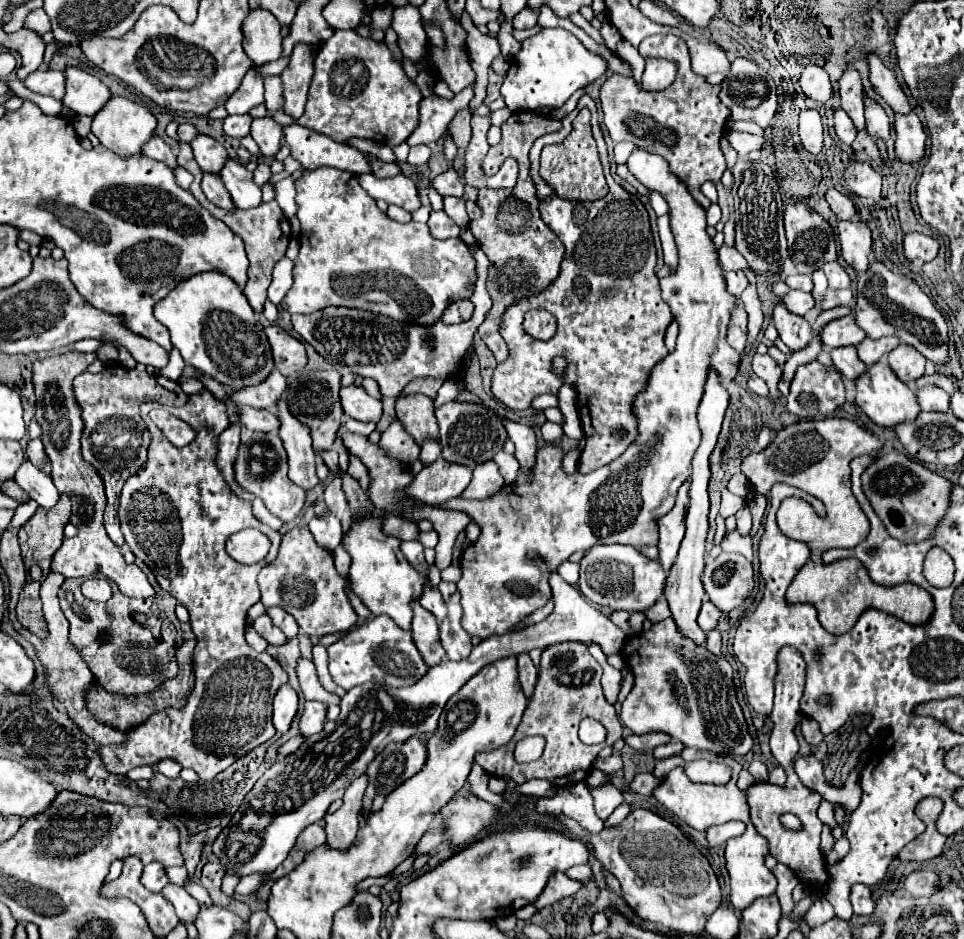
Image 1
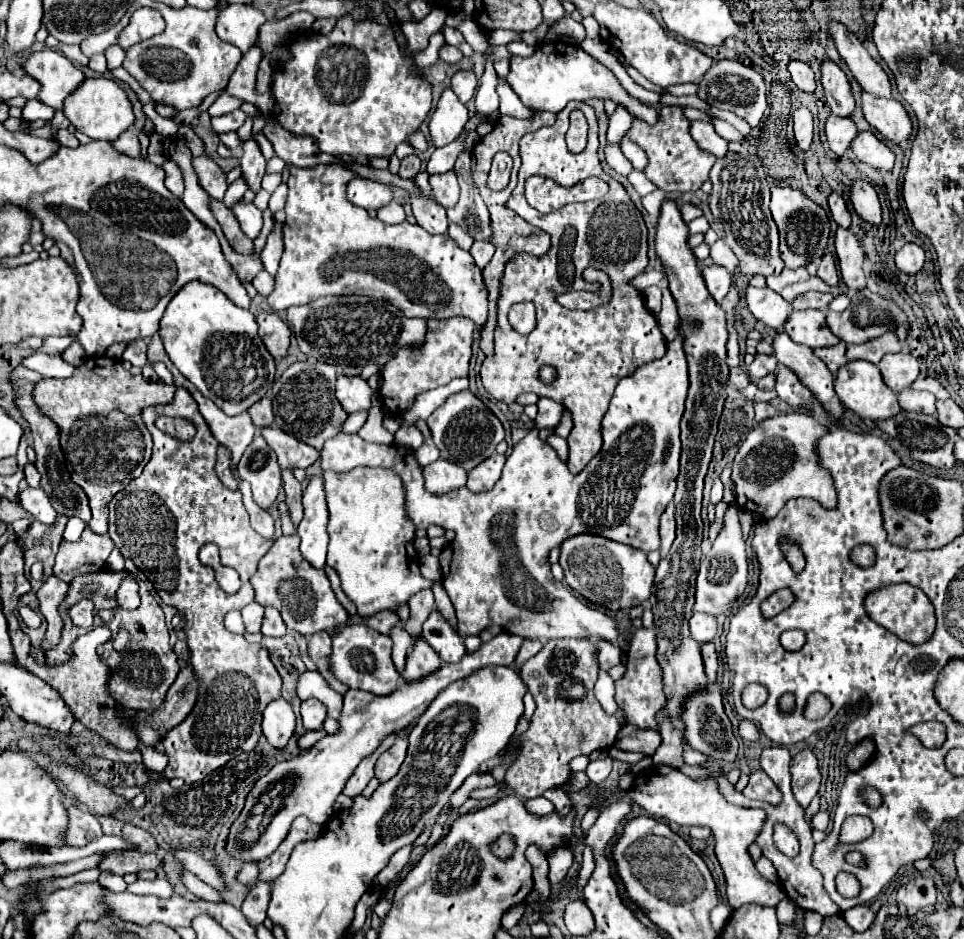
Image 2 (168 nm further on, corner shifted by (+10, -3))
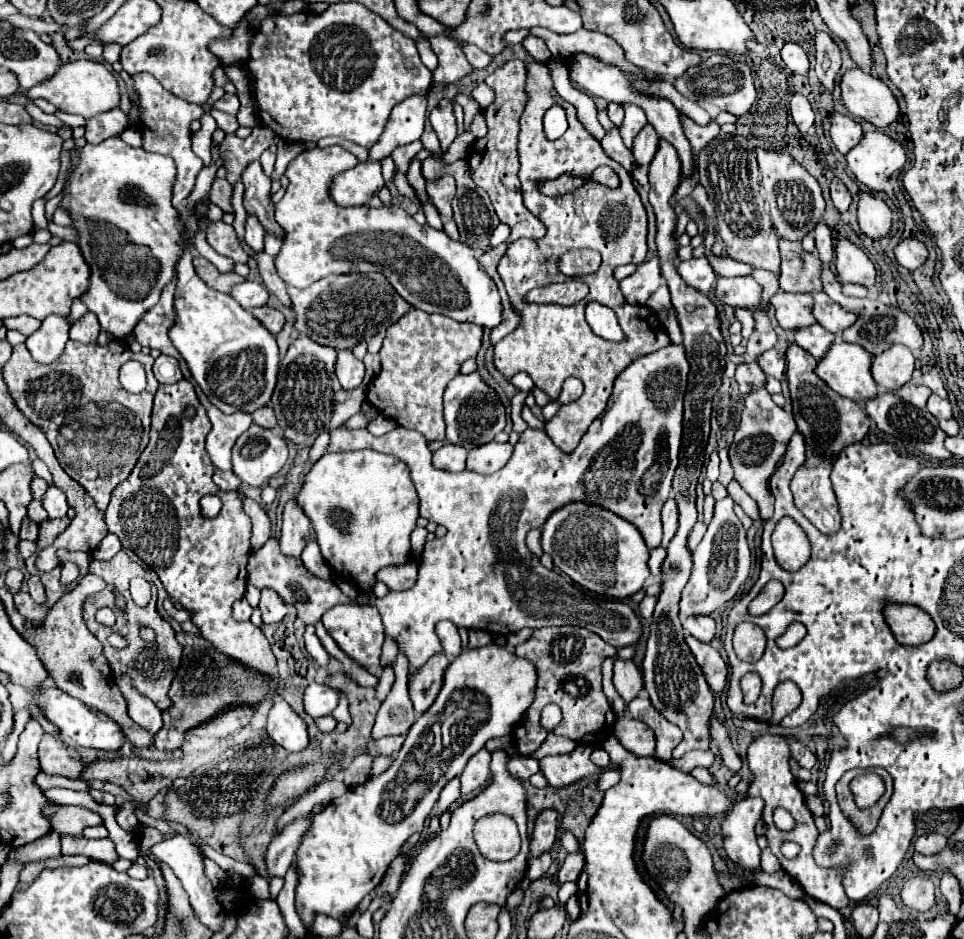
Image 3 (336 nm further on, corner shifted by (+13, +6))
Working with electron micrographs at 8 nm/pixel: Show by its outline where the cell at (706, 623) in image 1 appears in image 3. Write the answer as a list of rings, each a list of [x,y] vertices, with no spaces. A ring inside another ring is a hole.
[[[692,615],[692,617],[686,617],[682,621],[682,627],[694,635],[696,639],[704,641],[704,643],[710,643],[714,633],[716,633],[716,625],[714,625],[714,619],[710,615]]]

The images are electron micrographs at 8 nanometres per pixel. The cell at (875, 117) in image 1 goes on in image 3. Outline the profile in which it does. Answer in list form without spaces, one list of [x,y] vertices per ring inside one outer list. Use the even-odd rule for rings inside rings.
[[[868,131],[862,143],[846,155],[848,167],[856,179],[870,189],[882,189],[882,179],[888,179],[894,171],[906,163],[906,153],[900,143],[880,131]]]

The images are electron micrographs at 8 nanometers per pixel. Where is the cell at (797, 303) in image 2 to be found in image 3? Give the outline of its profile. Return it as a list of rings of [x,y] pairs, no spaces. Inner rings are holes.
[[[780,239],[780,255],[782,255],[782,273],[780,287],[788,293],[814,293],[822,291],[820,269],[822,263],[816,253],[794,253],[804,251],[800,243]]]

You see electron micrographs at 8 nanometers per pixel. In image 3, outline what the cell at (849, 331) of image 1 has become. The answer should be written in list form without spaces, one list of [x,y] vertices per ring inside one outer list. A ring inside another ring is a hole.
[[[778,291],[778,295],[774,295],[770,303],[776,309],[778,325],[788,333],[794,333],[796,329],[810,327],[816,323],[812,315],[812,295],[794,295]]]

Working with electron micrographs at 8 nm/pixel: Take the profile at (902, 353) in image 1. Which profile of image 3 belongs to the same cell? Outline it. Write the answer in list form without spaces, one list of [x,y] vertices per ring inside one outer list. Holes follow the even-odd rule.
[[[894,345],[884,353],[876,355],[872,361],[872,377],[884,389],[900,389],[904,383],[912,379],[914,371],[914,355],[908,347]]]

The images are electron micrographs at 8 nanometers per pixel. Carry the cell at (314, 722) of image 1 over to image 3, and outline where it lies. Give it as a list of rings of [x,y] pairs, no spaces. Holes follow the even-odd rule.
[[[312,683],[304,691],[304,709],[310,717],[318,719],[330,715],[338,705],[338,695],[334,689],[322,683]]]

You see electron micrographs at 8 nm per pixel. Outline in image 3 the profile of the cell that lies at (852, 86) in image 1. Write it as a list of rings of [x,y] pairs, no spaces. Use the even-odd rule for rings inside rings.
[[[816,31],[814,41],[816,41],[816,67],[814,67],[816,75],[828,91],[834,91],[834,79],[842,65],[840,49],[832,41],[832,37],[822,31]]]

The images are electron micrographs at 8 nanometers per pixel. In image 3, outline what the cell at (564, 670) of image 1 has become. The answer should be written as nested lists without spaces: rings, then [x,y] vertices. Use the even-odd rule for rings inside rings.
[[[542,627],[536,629],[534,635],[516,647],[516,655],[522,659],[530,659],[538,669],[536,683],[536,699],[528,709],[524,721],[520,721],[514,729],[514,743],[522,755],[534,753],[548,737],[548,729],[540,725],[542,707],[548,703],[556,703],[562,709],[562,721],[552,729],[554,735],[564,735],[578,743],[600,743],[606,735],[612,735],[614,717],[608,717],[606,729],[606,713],[610,713],[608,699],[602,693],[602,671],[600,665],[604,657],[614,655],[616,649],[602,641],[596,633],[582,627]]]

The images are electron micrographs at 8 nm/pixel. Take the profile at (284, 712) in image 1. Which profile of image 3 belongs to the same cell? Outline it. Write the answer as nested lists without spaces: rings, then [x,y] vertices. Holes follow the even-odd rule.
[[[274,699],[274,705],[268,713],[268,719],[266,719],[266,731],[270,735],[270,739],[276,743],[276,745],[282,745],[286,751],[302,751],[306,745],[308,745],[308,733],[306,733],[306,723],[294,713],[294,709],[284,701],[284,699]]]

